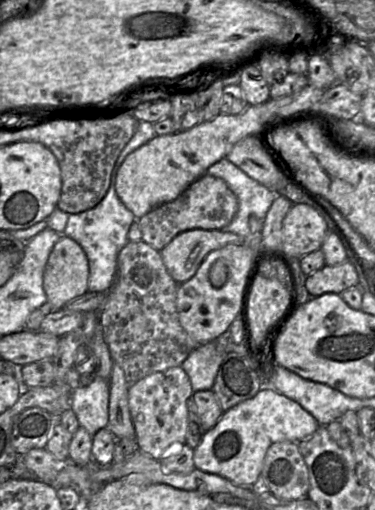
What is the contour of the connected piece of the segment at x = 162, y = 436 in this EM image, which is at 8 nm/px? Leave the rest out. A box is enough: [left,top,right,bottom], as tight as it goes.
[128,366,193,460]

